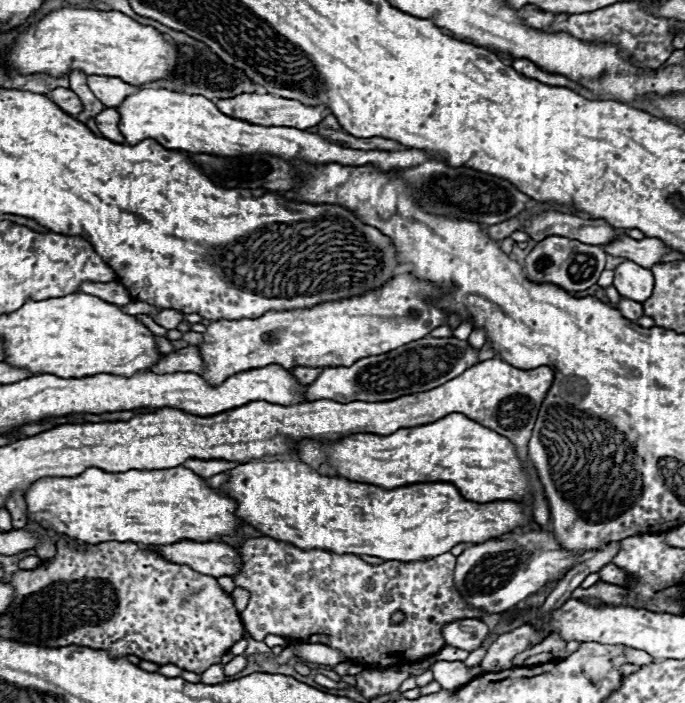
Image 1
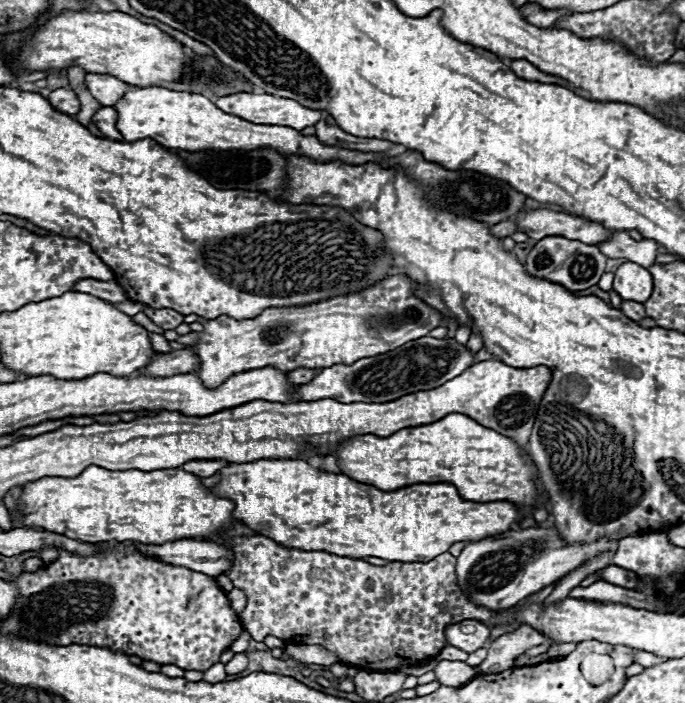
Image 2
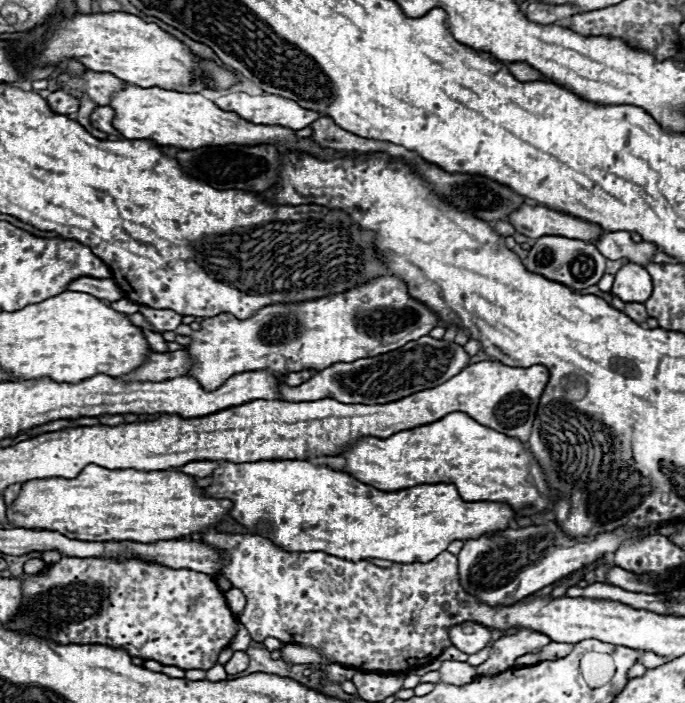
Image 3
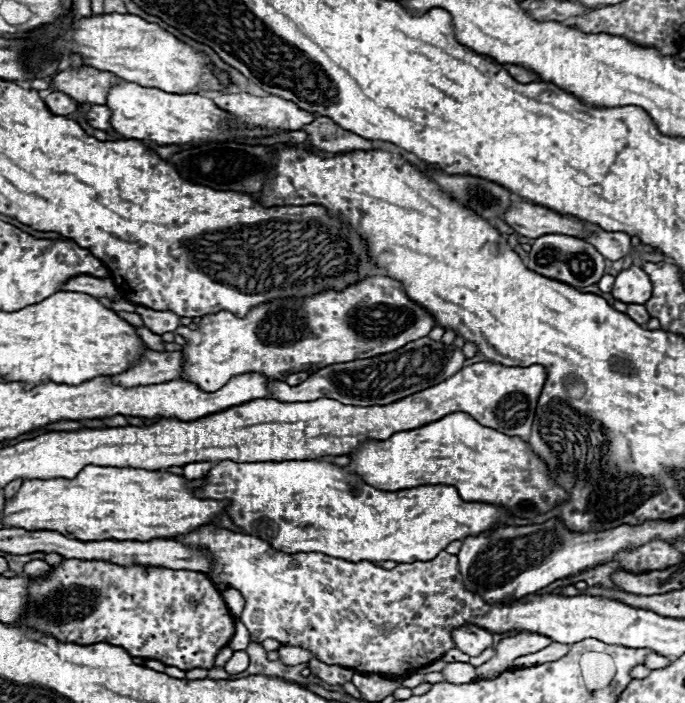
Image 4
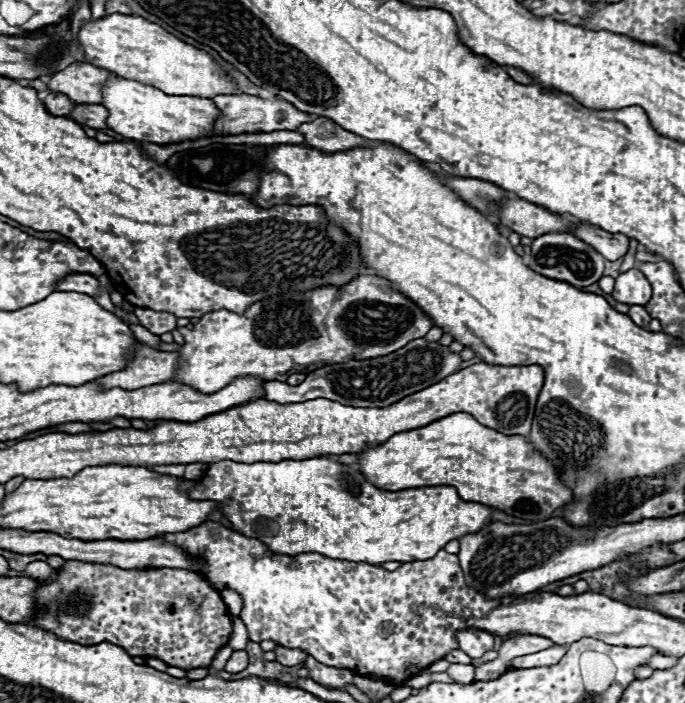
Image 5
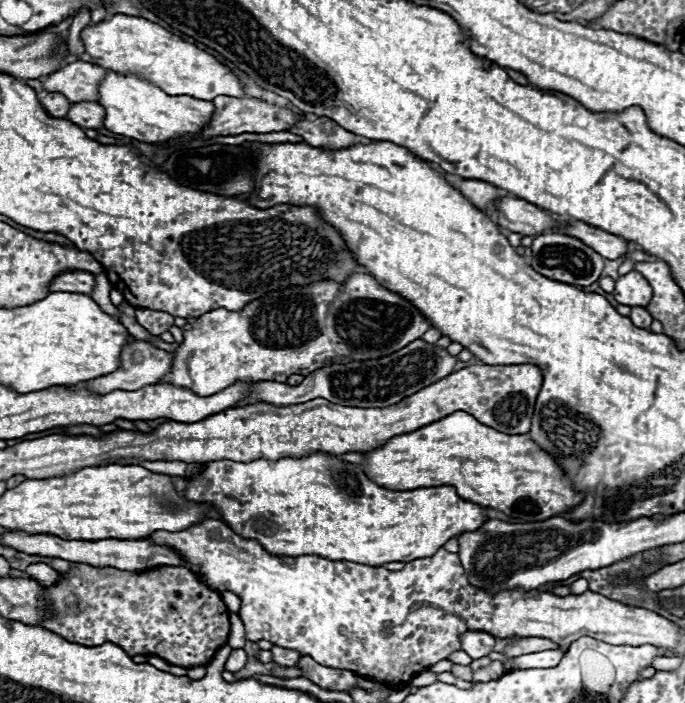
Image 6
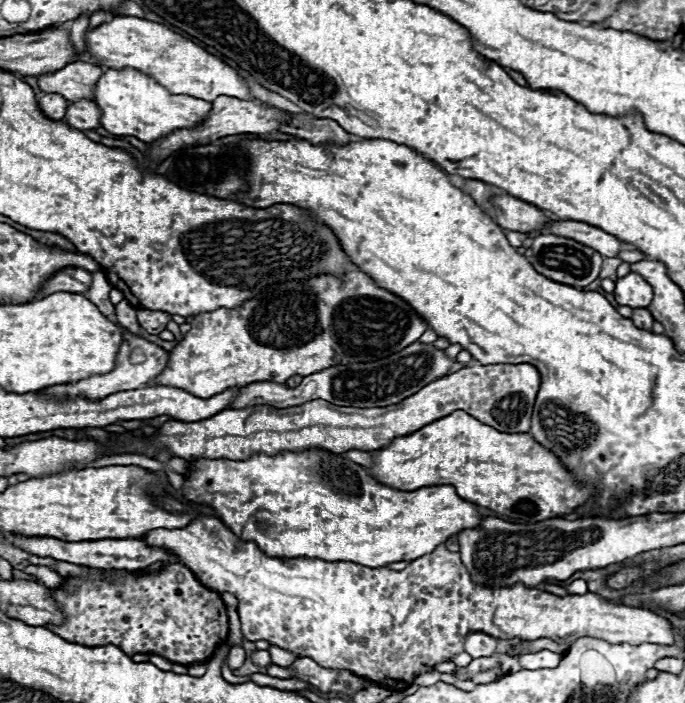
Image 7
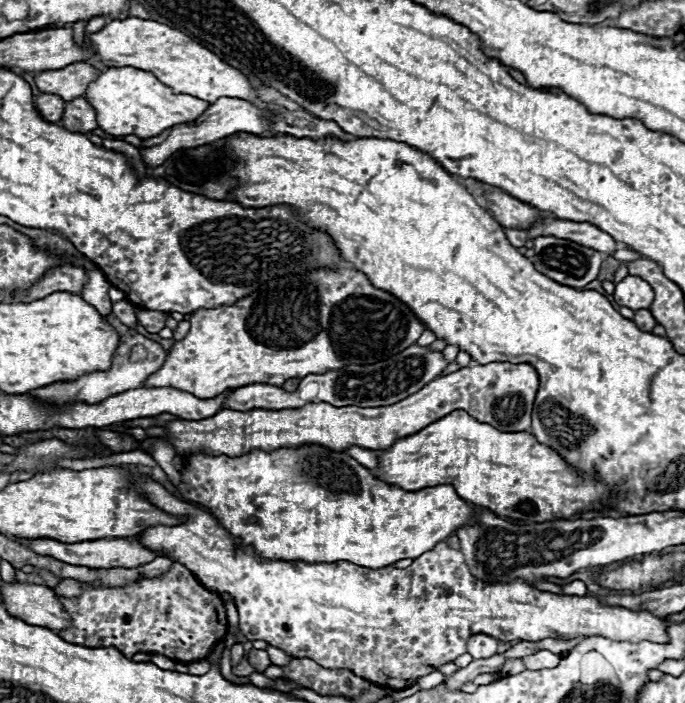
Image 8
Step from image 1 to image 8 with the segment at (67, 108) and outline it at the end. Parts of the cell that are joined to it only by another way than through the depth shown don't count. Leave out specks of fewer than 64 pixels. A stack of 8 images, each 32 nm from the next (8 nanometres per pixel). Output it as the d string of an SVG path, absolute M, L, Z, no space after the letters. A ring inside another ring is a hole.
M42 94L36 98L34 102L38 114L46 120L46 122L58 122L64 110L64 100L60 96L52 96L52 94Z

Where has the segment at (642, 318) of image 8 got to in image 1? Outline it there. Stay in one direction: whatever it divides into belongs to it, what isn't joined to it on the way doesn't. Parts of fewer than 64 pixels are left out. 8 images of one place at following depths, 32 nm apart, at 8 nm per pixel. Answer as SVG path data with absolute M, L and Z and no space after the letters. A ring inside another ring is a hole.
M620 298L618 310L620 310L622 316L628 318L628 320L638 320L638 318L644 316L642 304L640 304L640 302L634 302L634 300L628 300L628 298Z

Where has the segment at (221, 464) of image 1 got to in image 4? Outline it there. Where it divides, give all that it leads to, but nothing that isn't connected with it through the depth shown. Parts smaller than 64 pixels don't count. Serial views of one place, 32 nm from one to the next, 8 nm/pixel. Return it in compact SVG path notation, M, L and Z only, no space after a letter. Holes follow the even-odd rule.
M192 462L192 464L186 464L186 466L184 466L184 476L186 476L188 480L204 478L204 476L210 472L212 466L214 466L212 462Z

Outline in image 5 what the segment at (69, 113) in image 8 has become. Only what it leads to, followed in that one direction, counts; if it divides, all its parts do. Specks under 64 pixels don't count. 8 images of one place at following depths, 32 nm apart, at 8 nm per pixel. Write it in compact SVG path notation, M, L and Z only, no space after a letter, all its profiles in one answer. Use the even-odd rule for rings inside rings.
M76 104L70 112L70 118L82 126L102 130L106 128L106 108L102 104Z

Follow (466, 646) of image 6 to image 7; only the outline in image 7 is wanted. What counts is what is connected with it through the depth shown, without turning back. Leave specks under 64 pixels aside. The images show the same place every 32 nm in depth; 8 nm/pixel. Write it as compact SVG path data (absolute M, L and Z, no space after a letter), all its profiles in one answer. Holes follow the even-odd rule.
M472 632L466 636L466 652L472 656L472 658L486 658L486 656L492 656L496 652L496 638L488 636L488 634L482 634L482 632Z

